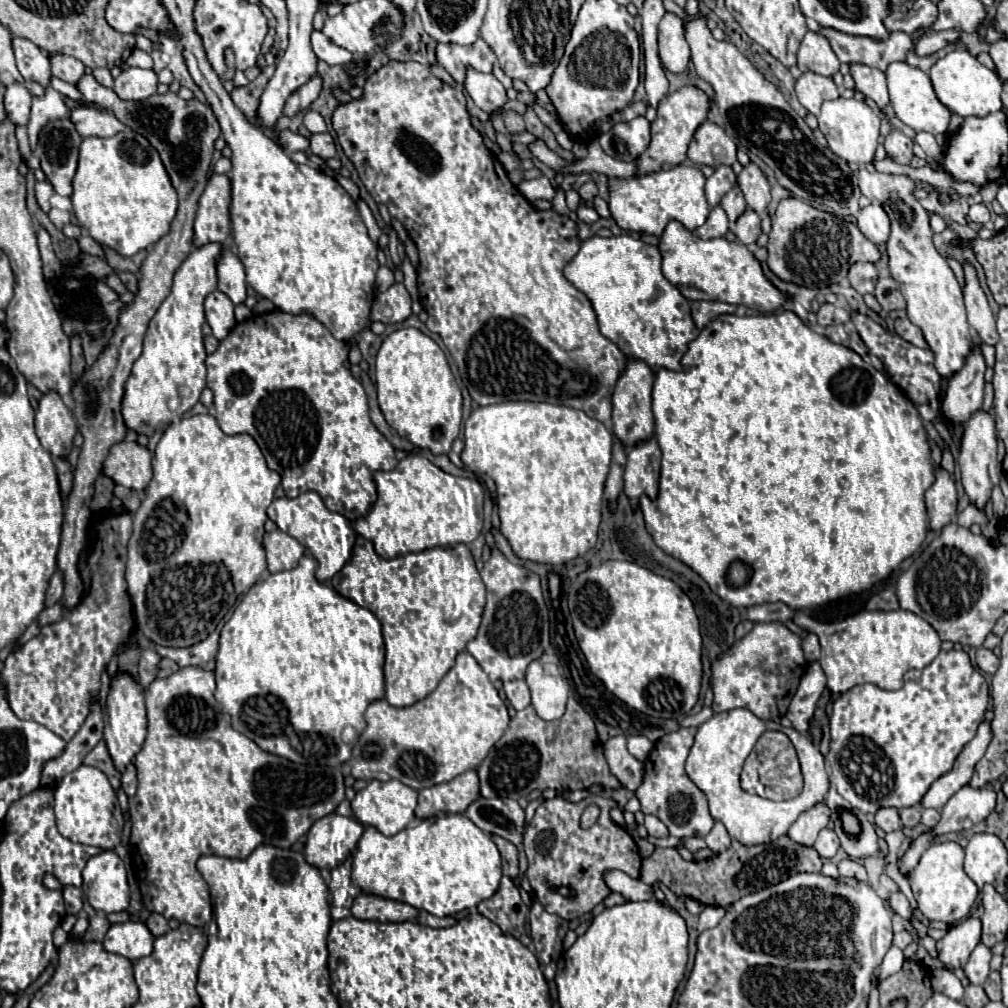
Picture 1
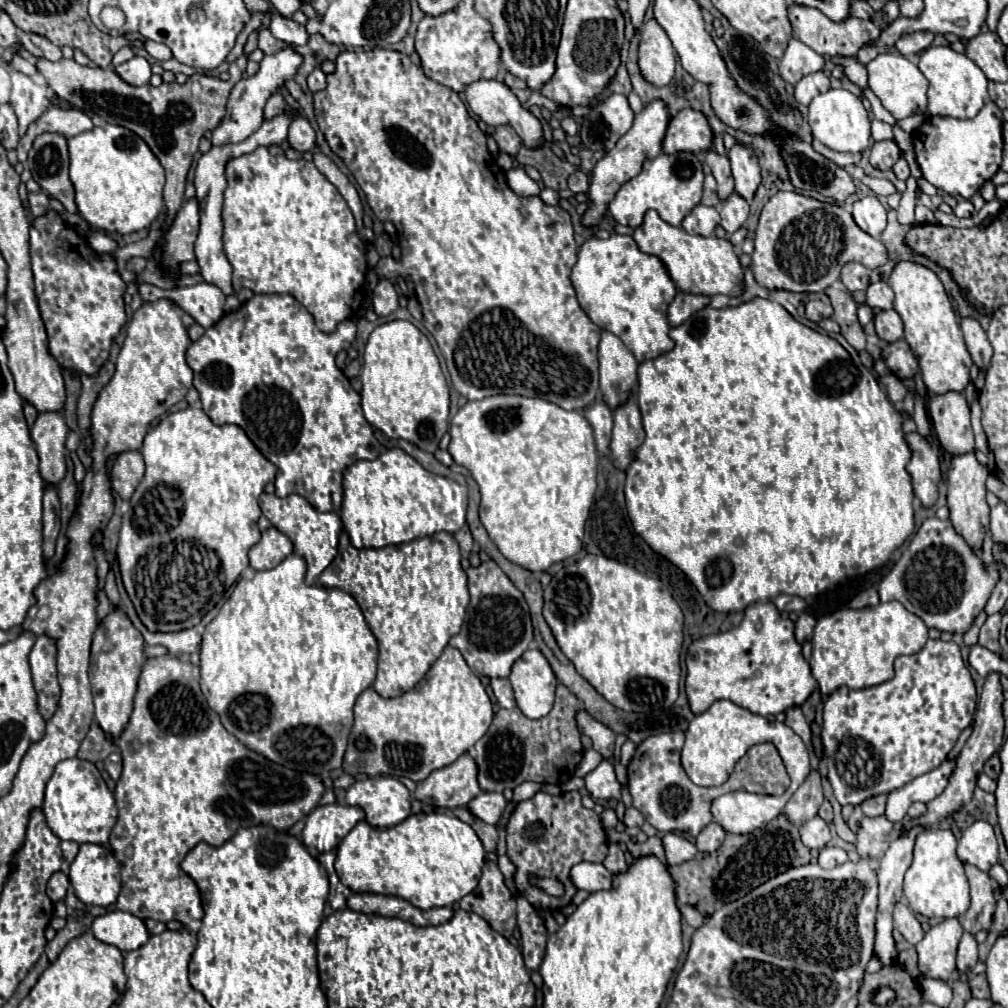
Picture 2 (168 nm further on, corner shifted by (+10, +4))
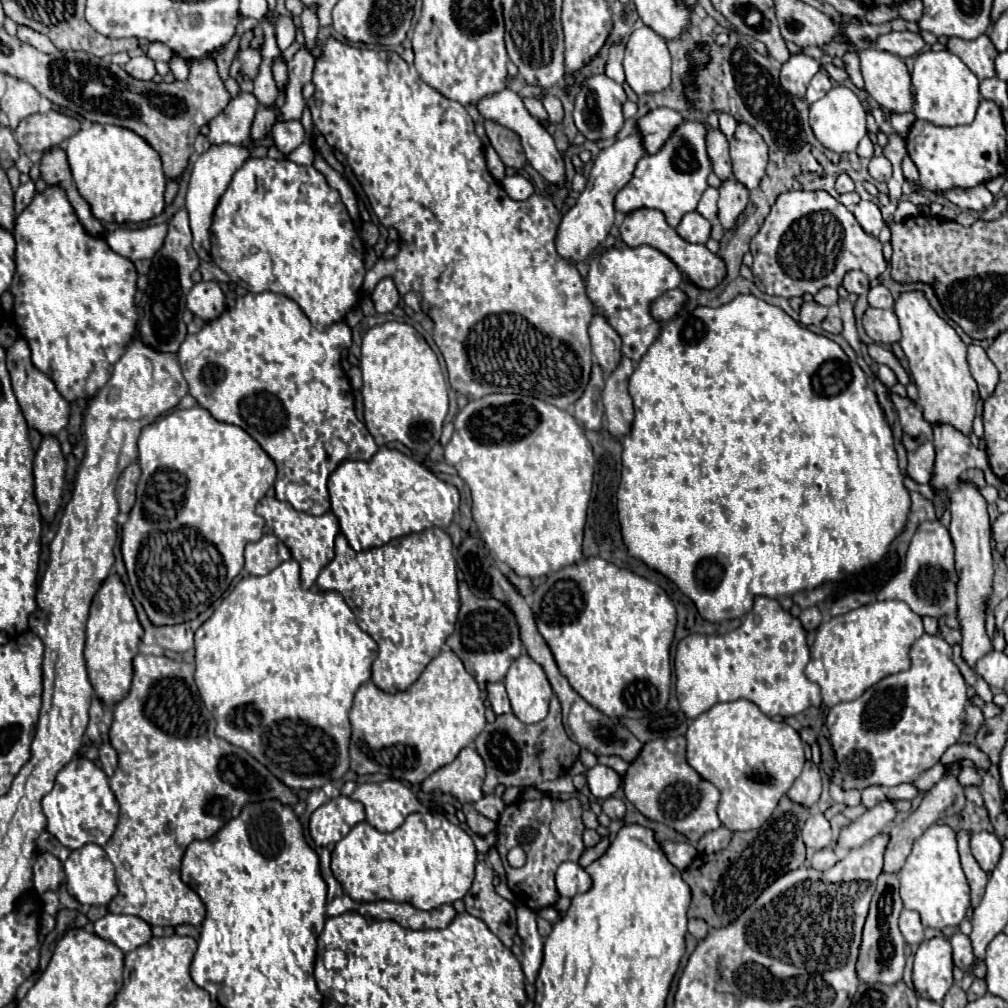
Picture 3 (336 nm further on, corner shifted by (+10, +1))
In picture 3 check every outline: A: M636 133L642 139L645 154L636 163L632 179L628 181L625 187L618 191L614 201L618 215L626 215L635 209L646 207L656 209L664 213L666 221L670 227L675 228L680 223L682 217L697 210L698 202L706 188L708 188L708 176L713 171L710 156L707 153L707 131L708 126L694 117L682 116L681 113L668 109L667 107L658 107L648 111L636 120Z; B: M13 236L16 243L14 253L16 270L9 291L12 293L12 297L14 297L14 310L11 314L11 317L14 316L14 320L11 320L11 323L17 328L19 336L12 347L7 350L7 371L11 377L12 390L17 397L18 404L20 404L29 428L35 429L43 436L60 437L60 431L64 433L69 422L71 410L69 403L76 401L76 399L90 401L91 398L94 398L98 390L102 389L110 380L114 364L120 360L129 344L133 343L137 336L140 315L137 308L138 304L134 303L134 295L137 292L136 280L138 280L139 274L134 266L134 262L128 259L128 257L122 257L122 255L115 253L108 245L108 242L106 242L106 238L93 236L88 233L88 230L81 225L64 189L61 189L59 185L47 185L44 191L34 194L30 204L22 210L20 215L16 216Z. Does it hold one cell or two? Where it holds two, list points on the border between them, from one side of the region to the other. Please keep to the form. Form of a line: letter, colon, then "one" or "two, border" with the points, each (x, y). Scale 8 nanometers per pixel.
A: two, border (684, 117), (655, 152), (652, 154), (645, 153)
B: two, border (18, 336), (21, 336), (27, 343), (31, 362), (53, 382), (55, 388), (69, 402)

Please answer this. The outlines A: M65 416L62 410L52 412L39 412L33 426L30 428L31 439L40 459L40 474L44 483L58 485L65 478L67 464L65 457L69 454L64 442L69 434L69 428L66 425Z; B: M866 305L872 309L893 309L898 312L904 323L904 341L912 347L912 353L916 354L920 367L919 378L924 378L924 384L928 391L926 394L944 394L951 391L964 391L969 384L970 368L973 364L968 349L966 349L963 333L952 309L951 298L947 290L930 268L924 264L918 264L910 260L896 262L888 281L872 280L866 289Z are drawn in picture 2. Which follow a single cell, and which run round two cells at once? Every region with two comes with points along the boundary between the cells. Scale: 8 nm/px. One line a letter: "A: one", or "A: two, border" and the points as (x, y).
A: one
B: two, border (887, 281), (894, 294), (893, 308)

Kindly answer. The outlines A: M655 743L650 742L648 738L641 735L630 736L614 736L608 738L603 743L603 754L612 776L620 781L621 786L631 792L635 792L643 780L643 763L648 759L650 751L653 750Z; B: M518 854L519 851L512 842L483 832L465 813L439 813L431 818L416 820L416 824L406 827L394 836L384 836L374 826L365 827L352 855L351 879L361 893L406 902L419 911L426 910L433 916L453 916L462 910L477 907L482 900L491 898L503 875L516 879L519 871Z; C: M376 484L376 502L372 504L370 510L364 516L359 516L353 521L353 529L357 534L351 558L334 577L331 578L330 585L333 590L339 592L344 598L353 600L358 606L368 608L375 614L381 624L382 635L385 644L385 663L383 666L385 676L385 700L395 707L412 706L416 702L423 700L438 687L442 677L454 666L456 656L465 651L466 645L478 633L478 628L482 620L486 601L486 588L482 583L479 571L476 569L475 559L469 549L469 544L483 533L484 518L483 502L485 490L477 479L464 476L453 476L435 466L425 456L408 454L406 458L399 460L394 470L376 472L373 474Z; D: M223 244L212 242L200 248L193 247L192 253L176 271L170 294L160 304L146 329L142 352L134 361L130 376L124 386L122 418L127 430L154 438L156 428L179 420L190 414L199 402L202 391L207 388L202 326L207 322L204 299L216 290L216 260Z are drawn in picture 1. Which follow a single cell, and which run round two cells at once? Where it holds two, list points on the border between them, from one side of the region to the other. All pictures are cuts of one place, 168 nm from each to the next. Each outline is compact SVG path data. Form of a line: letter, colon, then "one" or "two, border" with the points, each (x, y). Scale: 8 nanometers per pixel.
A: two, border (627, 739), (627, 750), (642, 763)
B: two, border (491, 835), (490, 837), (499, 852), (503, 874)
C: two, border (357, 536), (365, 537), (383, 557), (436, 545), (468, 545)
D: one

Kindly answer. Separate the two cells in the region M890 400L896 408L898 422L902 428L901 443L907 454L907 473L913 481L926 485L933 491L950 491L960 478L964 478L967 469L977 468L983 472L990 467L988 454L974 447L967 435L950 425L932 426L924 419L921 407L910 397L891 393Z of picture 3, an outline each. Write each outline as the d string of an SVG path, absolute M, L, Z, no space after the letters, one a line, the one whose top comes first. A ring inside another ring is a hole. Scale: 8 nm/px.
M890 394L902 428L901 443L907 454L907 473L918 484L928 486L935 462L933 426L924 419L921 407L910 397Z
M950 425L933 426L933 444L935 462L928 484L933 491L950 491L960 478L964 478L967 469L977 468L983 472L990 467L988 454L974 447L967 435Z

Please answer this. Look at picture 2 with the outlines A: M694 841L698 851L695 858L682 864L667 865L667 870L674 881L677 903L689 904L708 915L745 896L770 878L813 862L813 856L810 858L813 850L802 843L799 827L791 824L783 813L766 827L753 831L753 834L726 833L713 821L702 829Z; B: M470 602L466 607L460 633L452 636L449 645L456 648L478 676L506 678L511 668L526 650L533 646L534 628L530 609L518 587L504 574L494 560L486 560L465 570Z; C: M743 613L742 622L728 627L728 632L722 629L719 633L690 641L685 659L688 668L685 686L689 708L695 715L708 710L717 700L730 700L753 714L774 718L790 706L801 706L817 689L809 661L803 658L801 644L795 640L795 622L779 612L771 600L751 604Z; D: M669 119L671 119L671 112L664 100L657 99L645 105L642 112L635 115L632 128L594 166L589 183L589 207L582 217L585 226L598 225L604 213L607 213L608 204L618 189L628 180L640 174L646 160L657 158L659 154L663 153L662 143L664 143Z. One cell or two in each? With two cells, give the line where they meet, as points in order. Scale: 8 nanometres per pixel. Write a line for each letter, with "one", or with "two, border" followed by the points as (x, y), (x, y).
A: two, border (726, 833), (719, 847), (713, 852), (698, 852)
B: one
C: one
D: one

